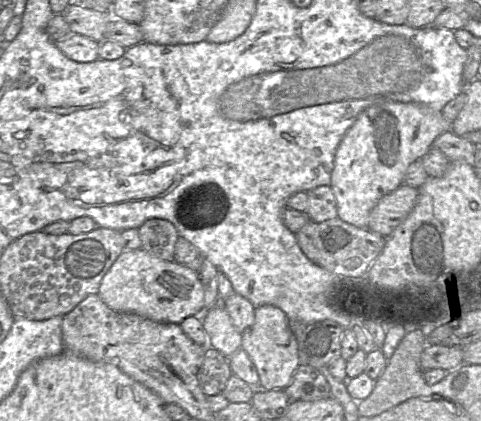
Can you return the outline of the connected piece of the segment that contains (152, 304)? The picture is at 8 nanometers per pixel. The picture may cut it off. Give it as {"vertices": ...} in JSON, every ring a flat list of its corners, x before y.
{"vertices":[[135,249,135,250,124,250,118,258,115,260,113,265,110,267,108,272,104,275,101,280,98,295,101,300,112,310,122,312,122,313,133,313,139,316,148,318,150,320,156,322,166,322,166,323,175,323,180,324,185,318,189,316,200,316,204,313,204,290,200,280,199,273,190,269,187,266,184,266,176,261,166,261,160,259,149,252,143,249]]}

